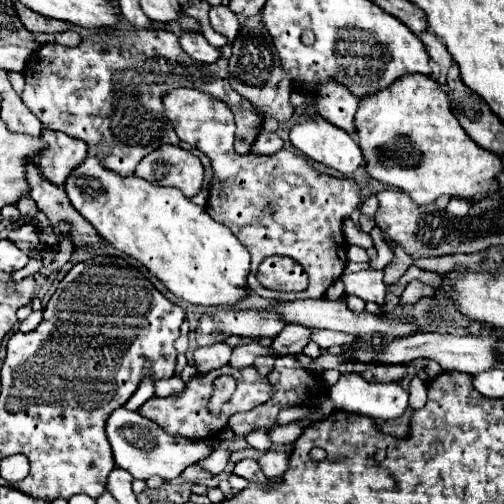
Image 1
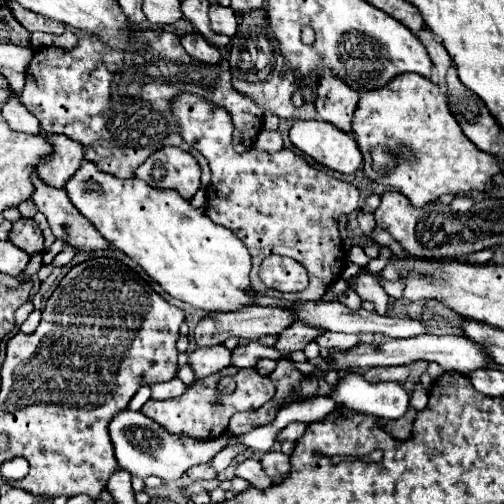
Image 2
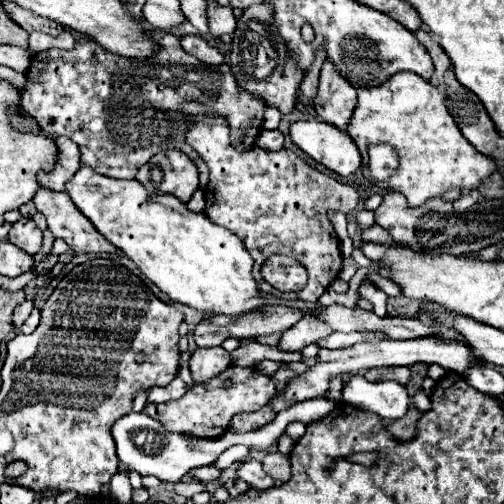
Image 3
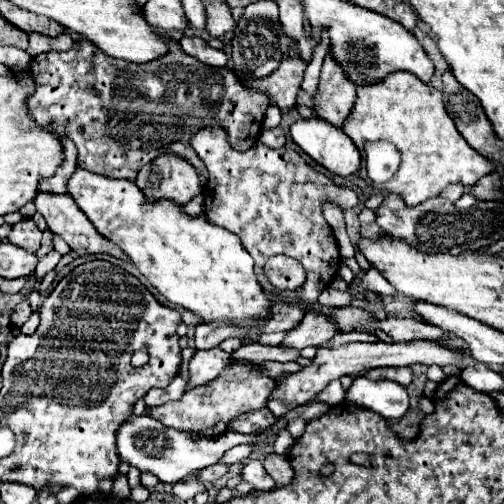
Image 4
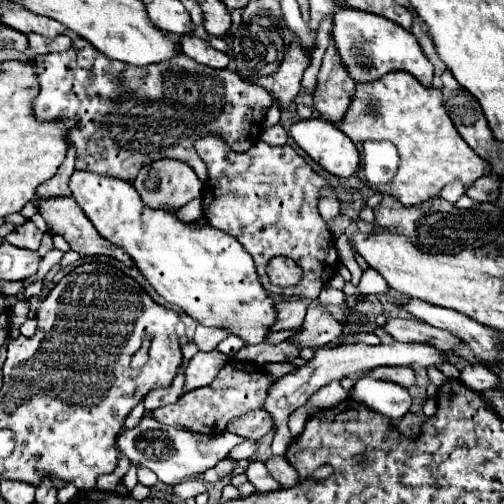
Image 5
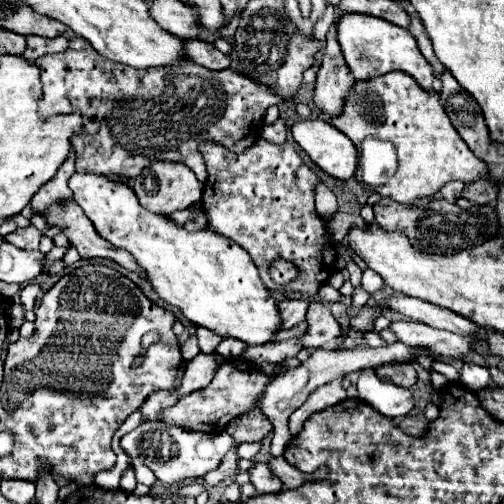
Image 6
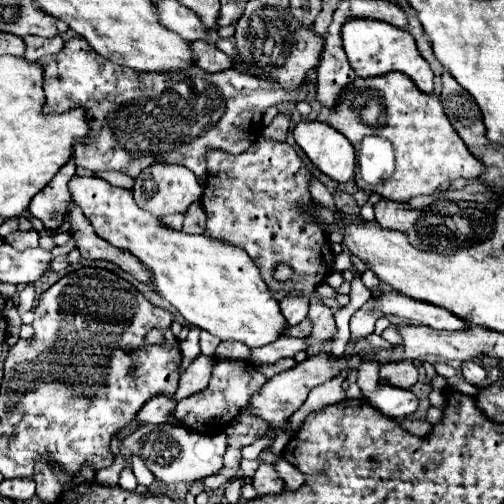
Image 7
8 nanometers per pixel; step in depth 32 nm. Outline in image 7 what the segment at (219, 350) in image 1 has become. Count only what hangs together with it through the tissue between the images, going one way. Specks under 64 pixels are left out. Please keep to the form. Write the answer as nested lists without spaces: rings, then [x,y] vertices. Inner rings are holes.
[[[200,354],[198,358],[192,360],[192,364],[182,372],[180,376],[180,386],[174,394],[176,400],[182,400],[190,394],[196,394],[200,390],[204,390],[210,382],[210,372],[212,372],[212,364],[216,364],[216,358],[214,356],[204,356]]]

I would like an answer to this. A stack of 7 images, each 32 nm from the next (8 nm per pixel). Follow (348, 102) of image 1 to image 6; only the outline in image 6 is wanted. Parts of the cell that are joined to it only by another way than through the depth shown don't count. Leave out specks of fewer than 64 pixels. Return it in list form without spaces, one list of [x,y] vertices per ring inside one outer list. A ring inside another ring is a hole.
[[[332,26],[332,30],[328,32],[326,52],[314,86],[316,108],[328,118],[336,118],[344,108],[344,100],[348,98],[348,92],[352,90],[354,82],[356,80],[350,74],[336,40],[336,26]]]

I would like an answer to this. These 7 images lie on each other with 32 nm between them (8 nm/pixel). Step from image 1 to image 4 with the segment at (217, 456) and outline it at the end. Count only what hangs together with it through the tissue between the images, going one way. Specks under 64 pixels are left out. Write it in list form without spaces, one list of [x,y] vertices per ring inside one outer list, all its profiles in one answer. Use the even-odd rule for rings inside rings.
[[[248,444],[234,446],[234,448],[230,448],[230,450],[220,458],[220,462],[226,464],[226,466],[230,466],[230,464],[234,464],[234,462],[242,462],[242,460],[246,460],[246,458],[252,454],[252,450],[254,450],[254,446],[248,446]]]

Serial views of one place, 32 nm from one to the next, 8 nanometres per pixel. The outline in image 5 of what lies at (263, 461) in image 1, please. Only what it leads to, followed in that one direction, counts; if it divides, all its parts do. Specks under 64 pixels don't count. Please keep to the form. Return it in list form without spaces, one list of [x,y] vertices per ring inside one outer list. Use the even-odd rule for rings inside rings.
[[[270,456],[264,464],[266,464],[270,476],[274,480],[278,480],[282,488],[288,488],[288,486],[296,484],[296,480],[298,480],[296,470],[290,466],[290,462],[284,456]]]

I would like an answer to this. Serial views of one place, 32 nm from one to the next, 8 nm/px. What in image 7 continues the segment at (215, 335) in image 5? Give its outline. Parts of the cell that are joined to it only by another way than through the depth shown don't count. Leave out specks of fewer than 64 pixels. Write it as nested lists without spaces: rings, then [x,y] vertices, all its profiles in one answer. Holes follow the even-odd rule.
[[[200,330],[200,350],[202,350],[202,354],[206,354],[206,356],[212,356],[218,344],[220,344],[220,340],[218,340],[216,336],[212,336],[210,332],[204,332],[204,330]]]

